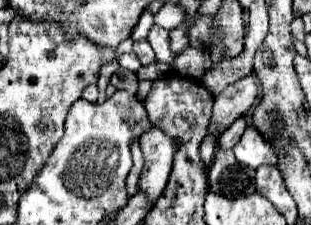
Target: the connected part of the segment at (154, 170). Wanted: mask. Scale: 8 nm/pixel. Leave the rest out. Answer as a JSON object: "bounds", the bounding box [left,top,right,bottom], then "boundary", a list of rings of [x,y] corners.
{"bounds":[140,126,180,200],"boundary":[[[152,126],[140,136],[140,148],[144,154],[140,190],[144,190],[150,200],[156,200],[166,188],[174,162],[174,152],[180,148],[180,142],[174,136],[166,136],[162,128]]]}

